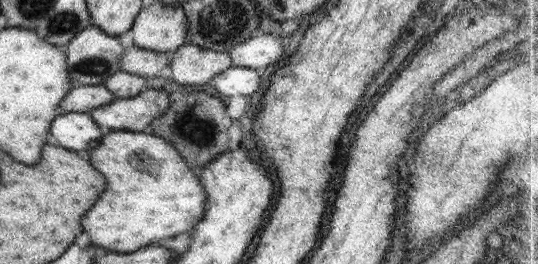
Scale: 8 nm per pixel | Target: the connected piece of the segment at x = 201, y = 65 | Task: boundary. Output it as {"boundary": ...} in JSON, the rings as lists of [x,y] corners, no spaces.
{"boundary":[[[187,43],[170,53],[169,57],[171,79],[181,85],[211,83],[215,75],[233,66],[229,53],[206,50]]]}

